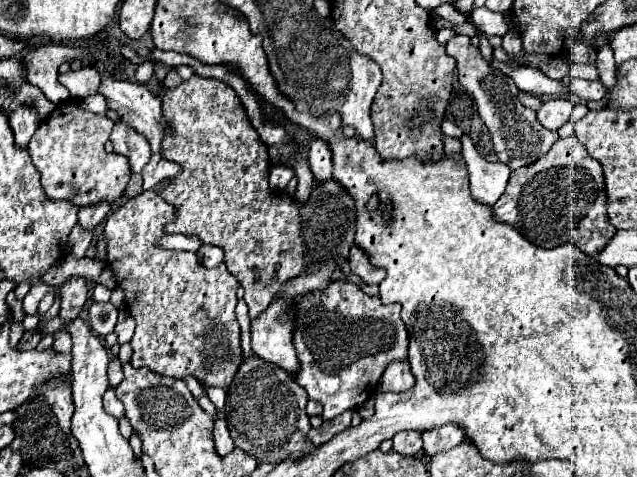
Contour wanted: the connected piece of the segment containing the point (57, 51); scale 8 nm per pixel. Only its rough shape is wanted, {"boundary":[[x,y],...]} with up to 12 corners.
{"boundary":[[32,46],[24,60],[28,82],[54,104],[62,100],[56,72],[88,48]]}

